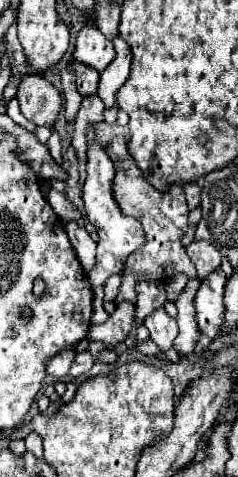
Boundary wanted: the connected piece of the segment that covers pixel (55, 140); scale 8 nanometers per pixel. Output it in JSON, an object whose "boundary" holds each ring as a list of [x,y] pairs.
{"boundary":[[[57,132],[51,134],[51,138],[49,138],[49,142],[47,142],[47,148],[49,148],[51,158],[55,160],[55,164],[61,166],[61,164],[63,164],[63,154],[61,154],[61,138],[59,138]]]}

